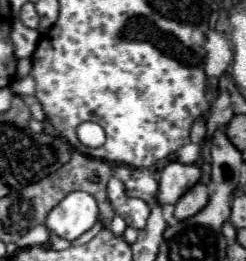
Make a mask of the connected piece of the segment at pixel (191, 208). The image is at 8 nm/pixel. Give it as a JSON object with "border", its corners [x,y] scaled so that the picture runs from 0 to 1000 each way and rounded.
{"border":[[[805,701],[805,709],[789,709],[764,739],[748,739],[724,762],[715,801],[707,801],[707,831],[724,847],[748,847],[764,831],[789,831],[813,801],[829,801],[837,778],[846,778],[846,724],[837,724],[837,709]]]}

